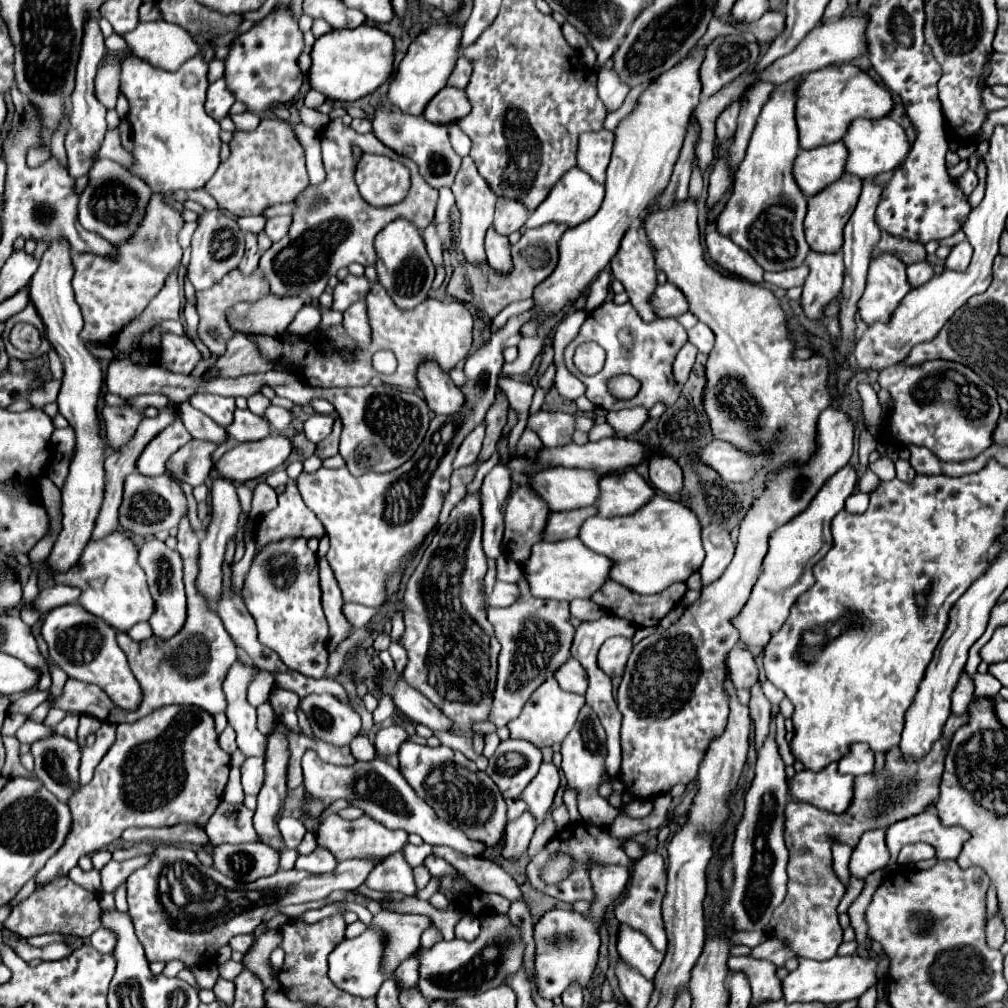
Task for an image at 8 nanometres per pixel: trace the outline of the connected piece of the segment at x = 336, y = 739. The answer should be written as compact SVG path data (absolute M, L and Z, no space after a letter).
M305 696L301 700L301 710L307 714L313 734L333 746L349 746L361 730L359 714L341 704L337 698L325 696Z

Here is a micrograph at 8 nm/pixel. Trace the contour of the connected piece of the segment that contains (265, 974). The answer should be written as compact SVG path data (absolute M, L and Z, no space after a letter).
M267 930L243 958L243 966L251 970L263 982L265 988L277 984L277 976L271 974L267 962L269 962L269 954L279 944L281 944L281 930Z

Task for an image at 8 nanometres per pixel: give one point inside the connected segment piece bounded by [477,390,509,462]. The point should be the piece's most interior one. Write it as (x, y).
(496, 418)

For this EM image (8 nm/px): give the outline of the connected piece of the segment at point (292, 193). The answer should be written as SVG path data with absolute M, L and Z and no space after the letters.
M261 118L259 126L255 130L251 130L251 132L235 130L233 138L229 142L229 148L231 148L231 154L229 154L229 158L225 162L219 164L215 176L207 184L207 192L217 200L219 206L227 208L235 216L259 216L269 206L293 202L309 186L303 146L299 144L299 140L297 140L297 136L293 132L293 124L289 124L285 120Z

